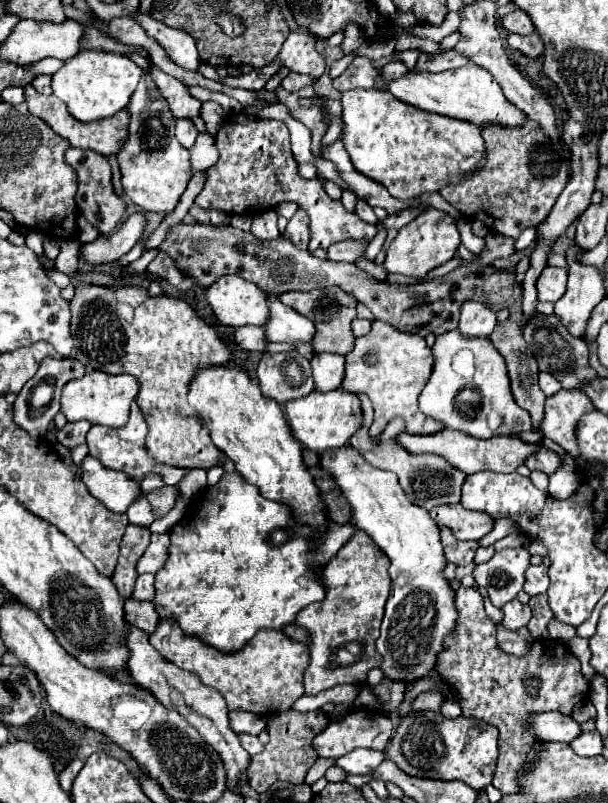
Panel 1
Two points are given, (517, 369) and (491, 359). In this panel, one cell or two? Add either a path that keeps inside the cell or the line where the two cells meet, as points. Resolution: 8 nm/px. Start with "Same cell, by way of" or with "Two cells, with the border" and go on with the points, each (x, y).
Two cells, with the border (488, 338), (490, 343), (496, 348), (496, 351), (505, 359), (514, 401), (522, 409), (530, 413), (533, 426), (536, 429)

